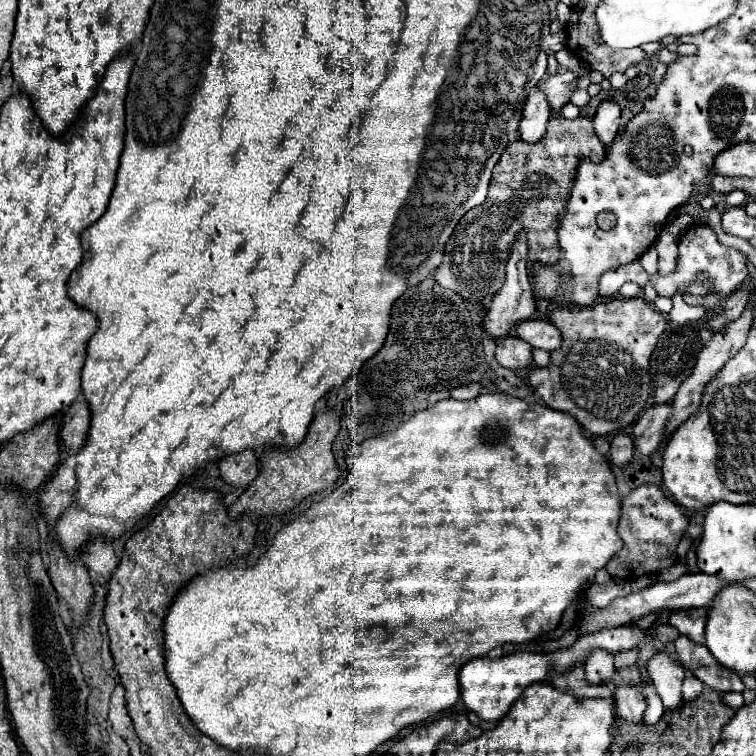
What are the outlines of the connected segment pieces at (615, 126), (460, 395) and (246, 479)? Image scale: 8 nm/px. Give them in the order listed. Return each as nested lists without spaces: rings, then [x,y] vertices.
[[[603,101],[599,105],[597,115],[593,117],[595,133],[605,147],[609,147],[613,143],[615,135],[619,133],[619,117],[621,117],[621,109],[615,101]]]
[[[471,383],[471,385],[461,385],[461,387],[455,387],[449,391],[449,395],[453,399],[473,399],[481,393],[481,385],[479,383]]]
[[[255,451],[229,455],[221,459],[217,467],[225,483],[229,483],[231,487],[241,487],[241,489],[247,489],[253,483],[253,479],[259,475],[259,459]]]

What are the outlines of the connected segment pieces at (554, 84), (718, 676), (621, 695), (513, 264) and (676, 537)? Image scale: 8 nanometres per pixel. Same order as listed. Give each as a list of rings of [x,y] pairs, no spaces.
[[[571,71],[557,73],[553,77],[547,77],[539,87],[545,91],[551,109],[561,111],[561,107],[569,103],[571,93],[577,89],[577,75],[573,75]]]
[[[681,635],[675,641],[675,649],[679,655],[679,661],[685,669],[689,669],[699,681],[703,681],[707,687],[713,687],[717,691],[743,691],[745,685],[741,677],[735,671],[729,671],[713,659],[711,651],[705,645],[697,645],[685,635]]]
[[[619,687],[615,689],[615,703],[617,703],[617,715],[621,719],[639,723],[643,719],[643,713],[647,709],[645,697],[639,691],[639,687]]]
[[[519,235],[517,241],[511,247],[511,257],[509,257],[509,263],[507,263],[507,279],[505,279],[505,285],[495,295],[491,307],[487,309],[487,315],[485,315],[485,321],[483,321],[485,333],[493,341],[497,341],[497,339],[509,335],[511,329],[517,323],[533,317],[535,311],[537,311],[537,297],[533,295],[533,287],[531,287],[529,275],[527,275],[527,245],[525,245],[525,235]]]
[[[641,485],[633,489],[621,503],[619,519],[619,537],[623,539],[623,549],[607,563],[607,571],[615,579],[637,579],[641,575],[651,575],[661,569],[671,567],[677,561],[677,545],[689,525],[689,519],[683,515],[671,499],[667,499],[659,487]]]

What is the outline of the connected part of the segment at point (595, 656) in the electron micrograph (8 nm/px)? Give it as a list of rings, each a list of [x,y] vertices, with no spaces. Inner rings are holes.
[[[597,649],[591,653],[587,665],[585,665],[585,681],[589,685],[603,685],[607,683],[607,679],[613,677],[613,655]]]

